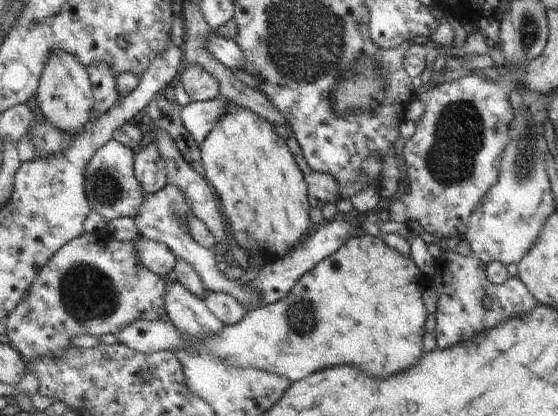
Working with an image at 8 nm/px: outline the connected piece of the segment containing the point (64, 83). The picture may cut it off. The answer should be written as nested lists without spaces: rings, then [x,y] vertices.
[[[52,51],[50,59],[46,61],[40,88],[33,103],[44,119],[52,121],[62,131],[76,131],[78,134],[85,132],[92,124],[92,111],[96,103],[94,85],[86,65],[80,63],[78,57],[72,53]]]

